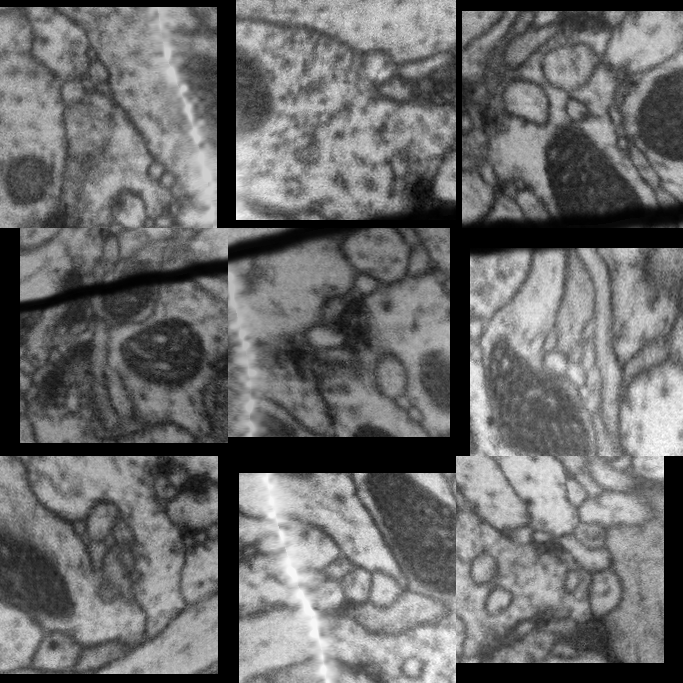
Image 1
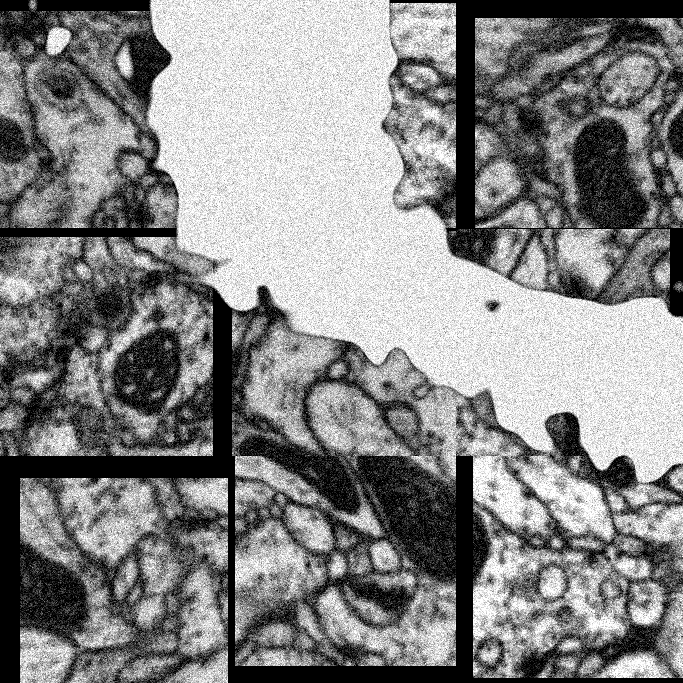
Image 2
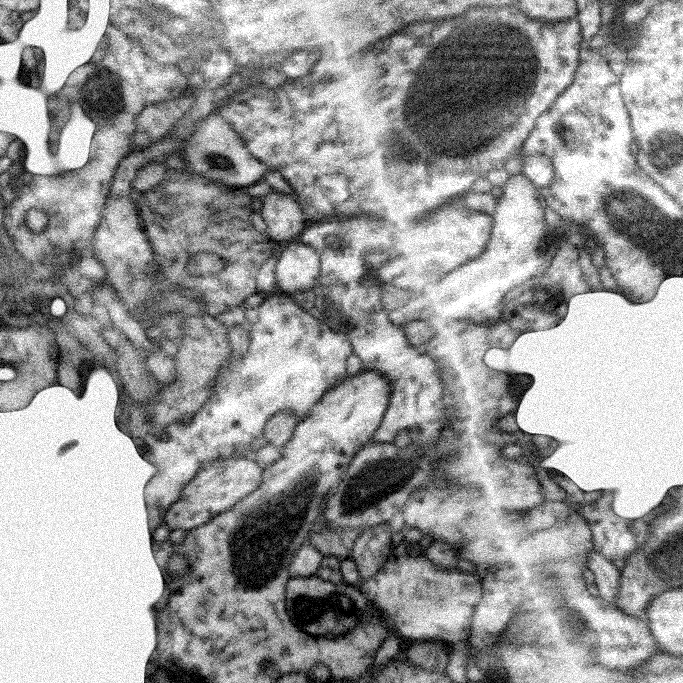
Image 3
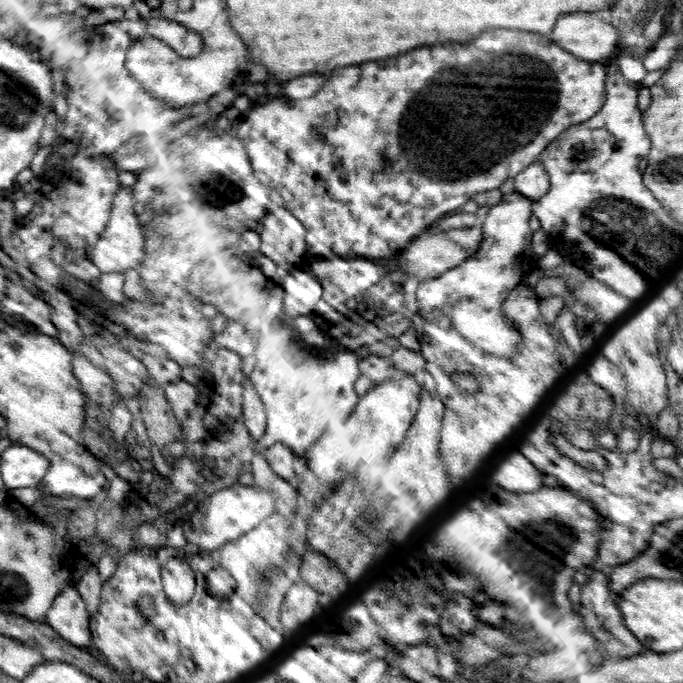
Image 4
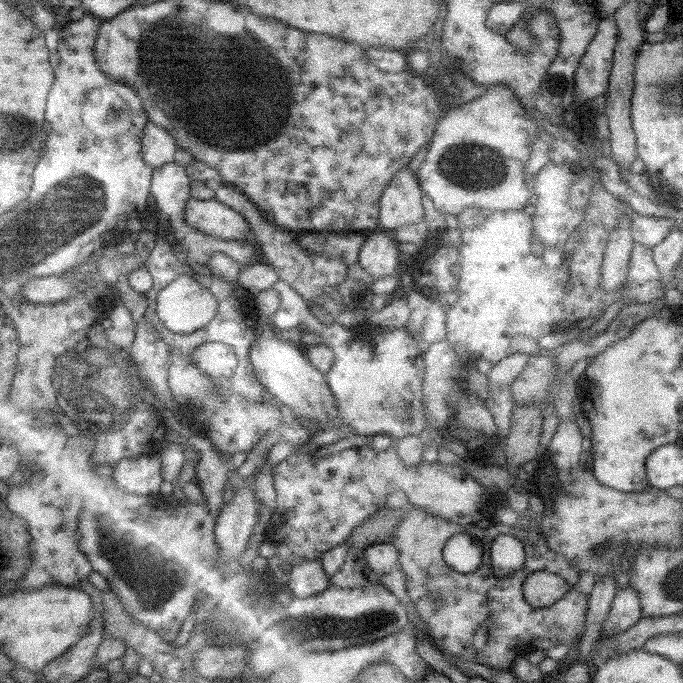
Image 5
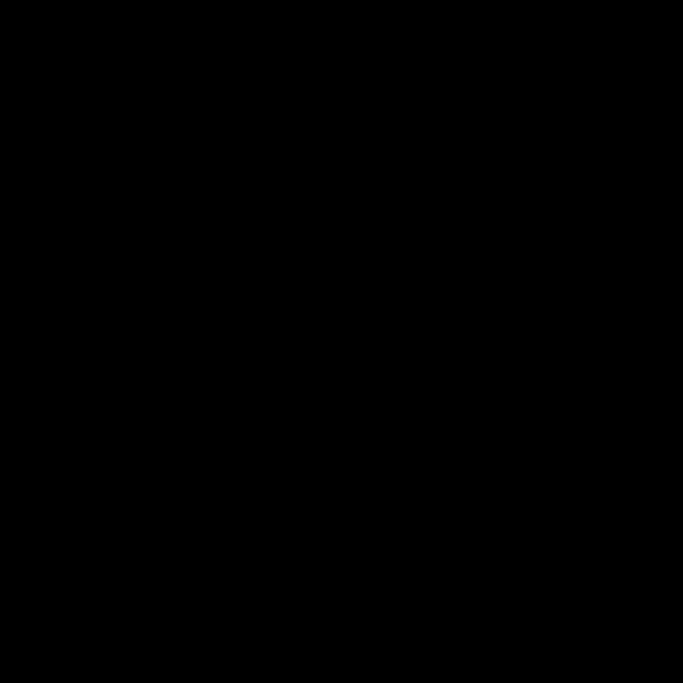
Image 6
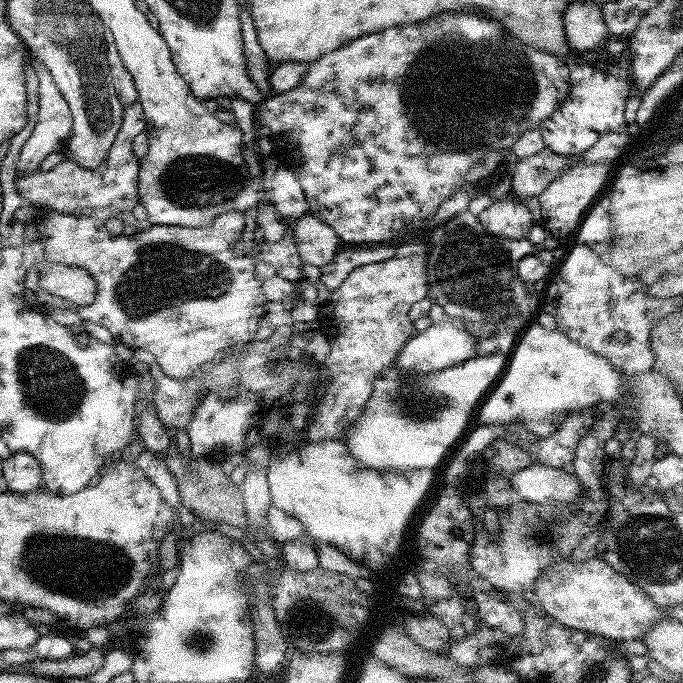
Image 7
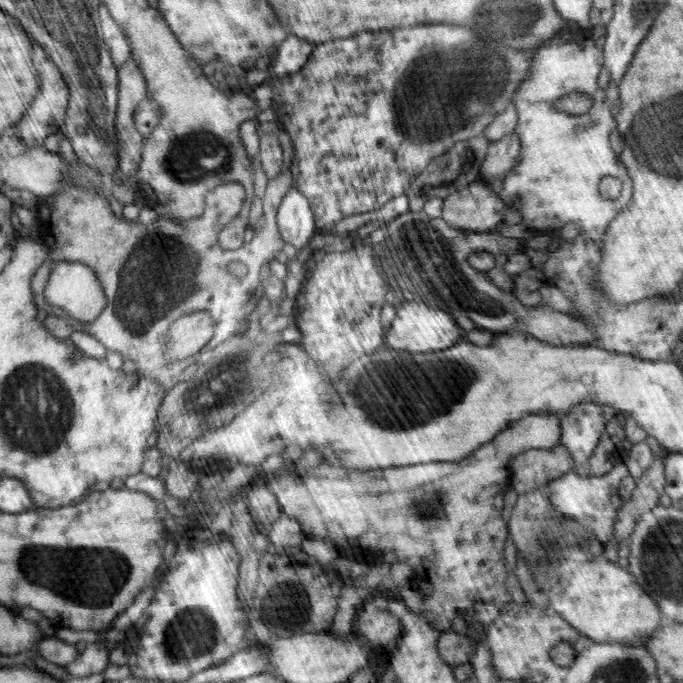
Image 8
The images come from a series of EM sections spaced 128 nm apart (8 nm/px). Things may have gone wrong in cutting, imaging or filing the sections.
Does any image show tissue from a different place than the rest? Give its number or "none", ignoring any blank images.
none

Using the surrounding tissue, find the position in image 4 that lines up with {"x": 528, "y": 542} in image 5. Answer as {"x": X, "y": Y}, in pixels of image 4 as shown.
{"x": 161, "y": 560}

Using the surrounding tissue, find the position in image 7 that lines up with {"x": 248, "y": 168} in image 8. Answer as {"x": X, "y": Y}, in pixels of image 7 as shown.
{"x": 253, "y": 187}

